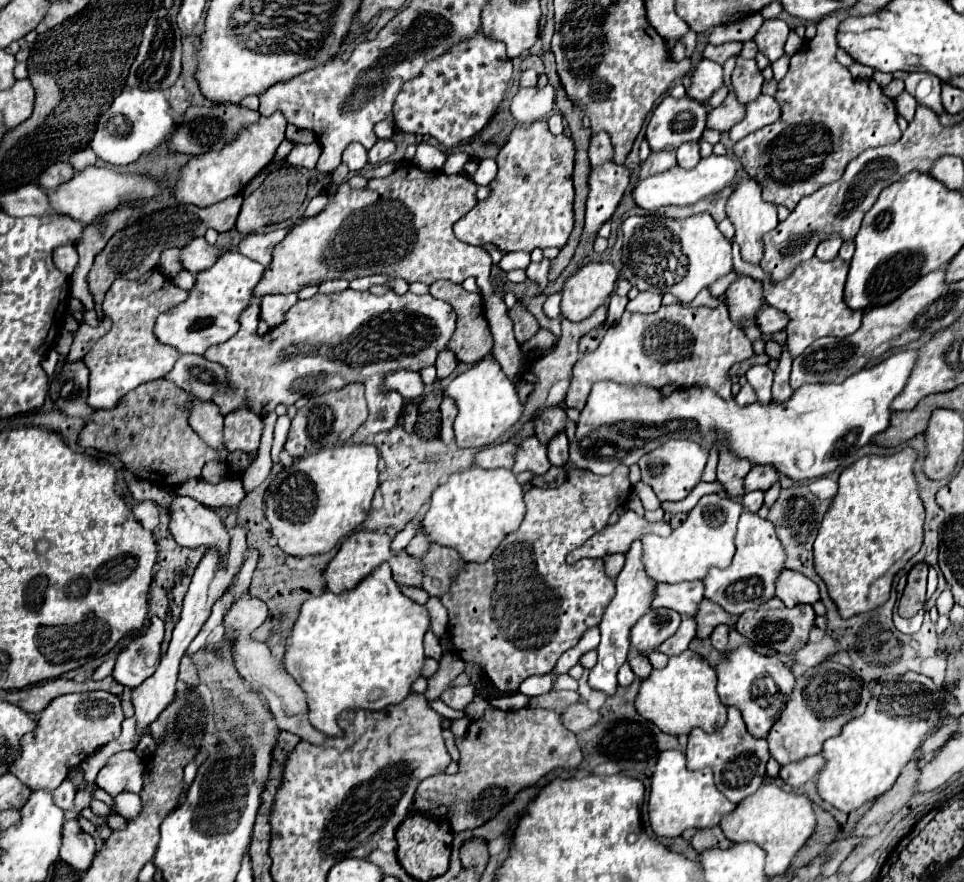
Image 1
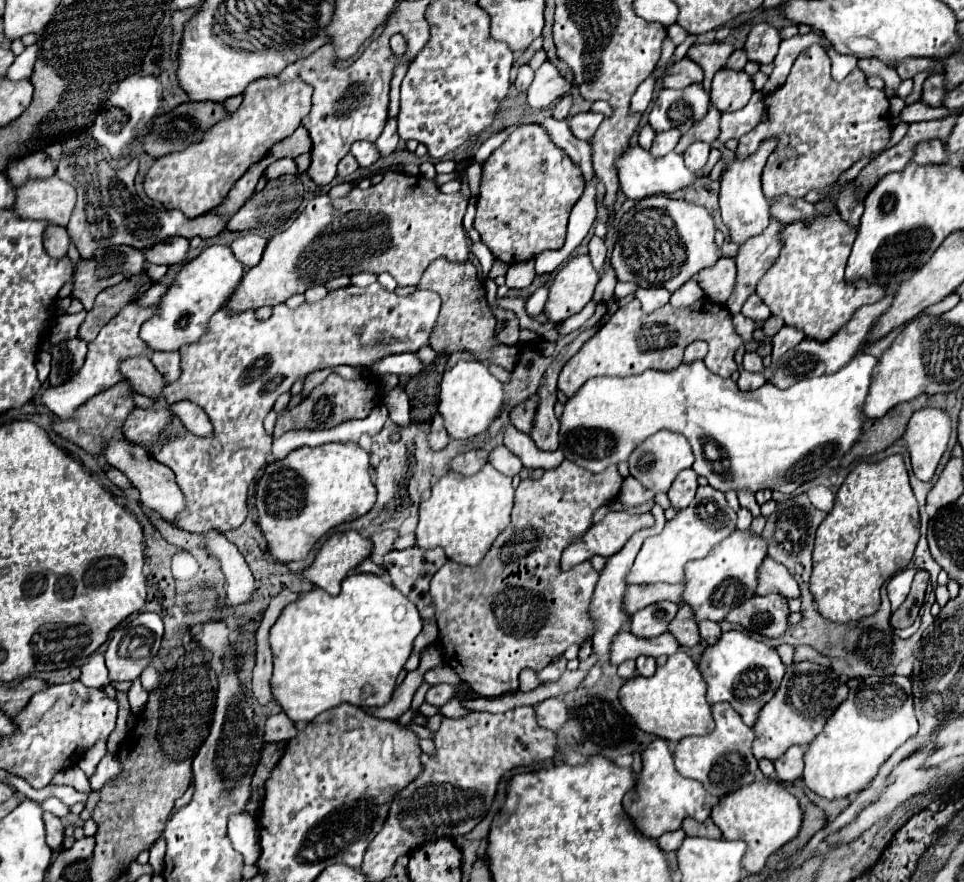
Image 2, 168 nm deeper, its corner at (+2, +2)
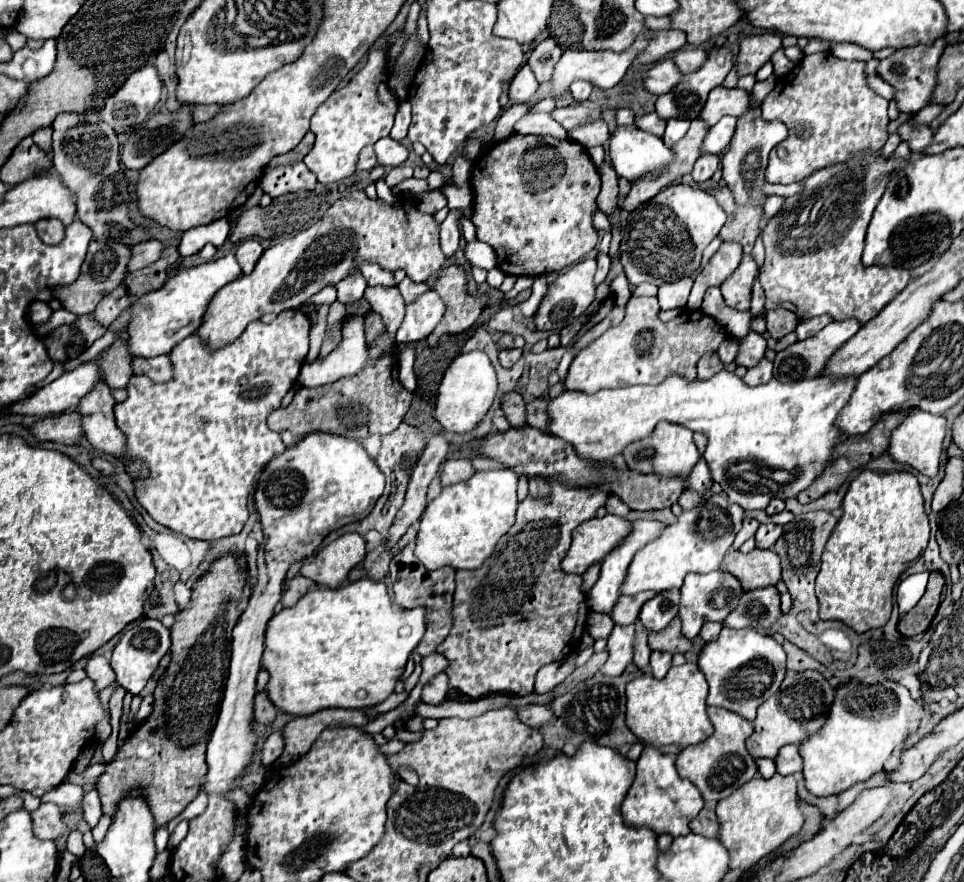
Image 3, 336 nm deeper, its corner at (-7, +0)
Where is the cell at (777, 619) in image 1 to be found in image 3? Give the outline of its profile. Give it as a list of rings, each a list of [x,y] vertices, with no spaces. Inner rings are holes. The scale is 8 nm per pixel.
[[[765,587],[755,591],[745,591],[741,595],[739,607],[729,613],[723,621],[725,627],[733,629],[769,629],[777,623],[781,615],[781,599],[777,587]]]

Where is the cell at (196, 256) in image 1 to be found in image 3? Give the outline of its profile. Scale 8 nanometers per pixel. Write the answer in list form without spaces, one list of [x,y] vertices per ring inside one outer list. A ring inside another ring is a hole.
[[[157,239],[137,243],[131,249],[133,257],[131,257],[131,263],[129,263],[129,271],[139,271],[139,269],[149,267],[151,263],[155,263],[155,259],[159,259],[159,255],[163,255],[163,247],[165,247],[165,243],[161,243]]]

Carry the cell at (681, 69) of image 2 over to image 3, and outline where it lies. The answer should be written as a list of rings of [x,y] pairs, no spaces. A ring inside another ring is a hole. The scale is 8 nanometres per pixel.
[[[663,59],[661,63],[653,65],[647,73],[643,73],[645,87],[655,95],[663,95],[667,91],[673,91],[685,77],[687,75],[675,67],[673,59]]]

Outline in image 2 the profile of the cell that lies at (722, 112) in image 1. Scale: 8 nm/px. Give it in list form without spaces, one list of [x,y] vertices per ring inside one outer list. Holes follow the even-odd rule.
[[[710,107],[708,109],[708,113],[700,119],[700,121],[696,121],[684,135],[682,135],[682,139],[680,139],[680,143],[676,145],[676,153],[678,155],[682,155],[694,141],[704,141],[704,143],[714,143],[716,141],[716,137],[718,137],[718,133],[720,133],[720,127],[718,127],[718,121],[720,121],[720,115],[718,115],[718,111],[714,109],[714,107]]]

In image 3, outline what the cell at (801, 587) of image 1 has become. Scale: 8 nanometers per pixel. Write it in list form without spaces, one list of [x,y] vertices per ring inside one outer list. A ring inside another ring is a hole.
[[[753,549],[747,555],[743,555],[741,551],[729,551],[721,567],[733,573],[747,591],[777,585],[781,581],[781,561],[777,553],[769,549]]]

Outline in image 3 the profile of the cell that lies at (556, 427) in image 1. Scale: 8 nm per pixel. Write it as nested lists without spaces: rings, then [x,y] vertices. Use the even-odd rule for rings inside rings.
[[[503,405],[505,417],[513,427],[527,427],[527,409],[525,405]]]

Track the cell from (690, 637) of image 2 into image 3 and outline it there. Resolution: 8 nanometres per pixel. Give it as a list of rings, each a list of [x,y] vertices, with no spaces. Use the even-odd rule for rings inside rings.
[[[675,617],[663,631],[649,633],[649,647],[657,651],[667,651],[667,653],[687,653],[691,651],[693,643],[683,635],[679,617]]]

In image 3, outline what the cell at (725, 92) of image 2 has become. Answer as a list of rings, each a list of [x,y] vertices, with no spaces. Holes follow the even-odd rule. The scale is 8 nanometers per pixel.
[[[719,85],[709,93],[709,99],[699,117],[707,125],[715,125],[725,115],[741,117],[747,111],[749,111],[749,91],[739,89],[739,87],[727,89],[727,87]]]

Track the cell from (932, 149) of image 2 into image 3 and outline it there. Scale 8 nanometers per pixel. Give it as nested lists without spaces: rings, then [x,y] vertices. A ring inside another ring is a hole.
[[[911,121],[903,123],[899,127],[899,133],[901,133],[901,139],[907,141],[911,151],[917,155],[921,155],[933,143],[933,131],[929,127],[913,127]]]

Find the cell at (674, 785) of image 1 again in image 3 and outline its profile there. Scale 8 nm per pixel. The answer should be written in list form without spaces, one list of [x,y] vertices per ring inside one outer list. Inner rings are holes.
[[[645,747],[637,761],[637,777],[621,805],[621,813],[625,823],[631,827],[647,827],[657,835],[669,833],[671,837],[681,837],[689,833],[687,825],[699,815],[703,805],[705,801],[699,789],[691,781],[679,777],[675,769],[675,757],[663,755],[655,747]]]

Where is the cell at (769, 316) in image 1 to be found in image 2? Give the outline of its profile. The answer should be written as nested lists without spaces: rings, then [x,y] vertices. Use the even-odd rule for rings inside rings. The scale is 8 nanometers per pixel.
[[[752,293],[752,295],[746,299],[746,303],[744,303],[744,307],[742,307],[742,313],[744,313],[746,317],[754,319],[756,323],[762,323],[762,321],[766,321],[766,319],[770,317],[770,309],[766,309],[766,305],[762,303],[762,299],[760,299],[756,293]]]

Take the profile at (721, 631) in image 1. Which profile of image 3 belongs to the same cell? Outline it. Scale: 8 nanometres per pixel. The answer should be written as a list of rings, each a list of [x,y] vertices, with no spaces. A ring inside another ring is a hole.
[[[705,623],[699,635],[701,635],[705,641],[715,641],[715,639],[719,637],[719,631],[721,631],[721,629],[723,629],[723,623]]]

